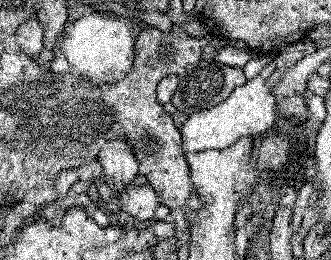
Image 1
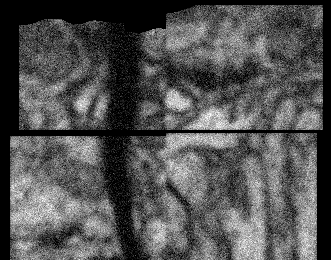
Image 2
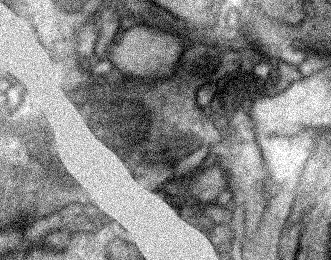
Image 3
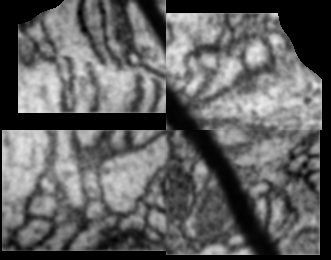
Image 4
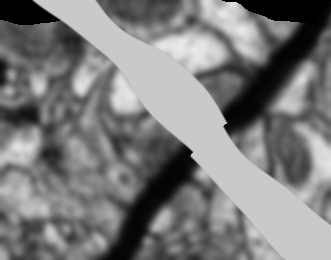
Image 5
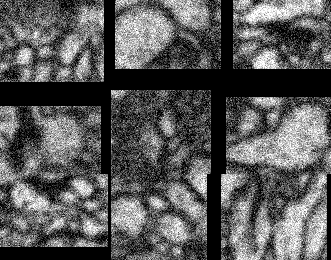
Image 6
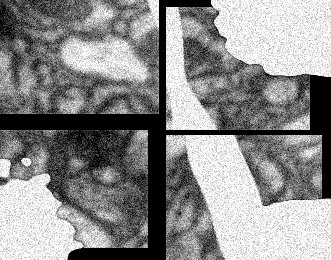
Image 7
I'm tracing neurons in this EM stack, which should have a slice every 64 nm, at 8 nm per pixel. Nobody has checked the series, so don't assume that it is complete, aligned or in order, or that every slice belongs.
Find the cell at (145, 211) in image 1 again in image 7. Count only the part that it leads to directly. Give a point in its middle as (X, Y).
(281, 89)

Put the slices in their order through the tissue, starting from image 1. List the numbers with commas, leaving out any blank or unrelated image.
1, 3, 4, 2, 6, 5, 7

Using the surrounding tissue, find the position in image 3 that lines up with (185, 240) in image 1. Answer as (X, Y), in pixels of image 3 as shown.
(239, 231)

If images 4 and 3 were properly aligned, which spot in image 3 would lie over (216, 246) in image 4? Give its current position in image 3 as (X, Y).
(210, 38)

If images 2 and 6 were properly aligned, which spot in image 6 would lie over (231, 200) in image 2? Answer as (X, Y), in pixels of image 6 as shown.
(270, 211)

